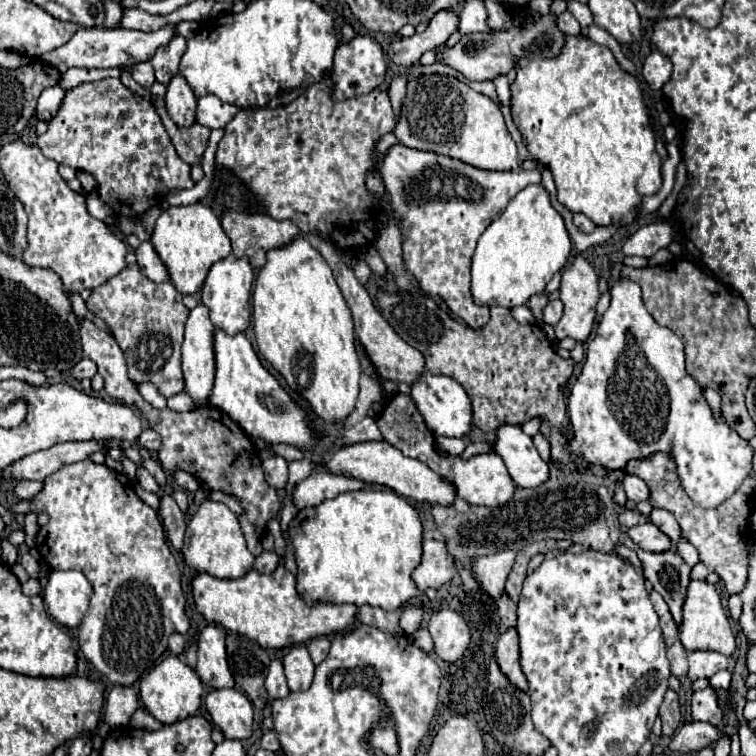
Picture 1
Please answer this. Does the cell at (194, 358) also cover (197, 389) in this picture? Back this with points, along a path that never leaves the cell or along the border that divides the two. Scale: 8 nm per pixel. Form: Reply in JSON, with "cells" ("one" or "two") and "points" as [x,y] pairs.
{"cells":"one","points":[[194,374]]}

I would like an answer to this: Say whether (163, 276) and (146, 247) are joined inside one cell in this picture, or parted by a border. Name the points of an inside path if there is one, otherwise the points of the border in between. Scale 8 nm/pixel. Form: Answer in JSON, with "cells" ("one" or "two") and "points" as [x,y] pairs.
{"cells":"one","points":[[150,264]]}

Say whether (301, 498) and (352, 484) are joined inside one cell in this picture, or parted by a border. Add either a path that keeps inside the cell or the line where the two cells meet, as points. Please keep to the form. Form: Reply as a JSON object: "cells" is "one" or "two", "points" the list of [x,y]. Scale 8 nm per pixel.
{"cells":"one","points":[[329,482]]}

